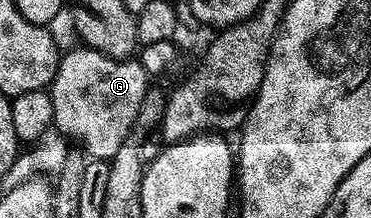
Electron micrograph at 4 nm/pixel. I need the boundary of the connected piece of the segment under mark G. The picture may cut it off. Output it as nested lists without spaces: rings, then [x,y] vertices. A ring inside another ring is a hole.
[[[76,47],[62,55],[55,78],[47,89],[53,107],[53,128],[78,142],[92,159],[108,162],[115,150],[123,146],[123,138],[127,138],[135,114],[143,106],[151,77],[140,59],[113,60],[94,48]]]

